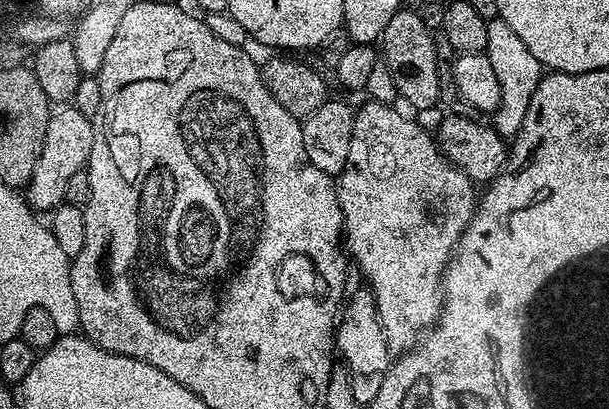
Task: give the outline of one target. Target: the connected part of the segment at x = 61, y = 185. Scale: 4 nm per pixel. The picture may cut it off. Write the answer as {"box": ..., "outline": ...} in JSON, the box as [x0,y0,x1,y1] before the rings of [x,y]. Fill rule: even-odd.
{"box":[24,105,94,212],"outline":[[[63,105],[51,113],[44,148],[40,151],[40,160],[36,160],[36,172],[32,172],[32,180],[24,187],[24,197],[31,210],[52,212],[65,203],[68,180],[74,173],[87,169],[93,143],[94,122],[85,118],[74,105]]]}

